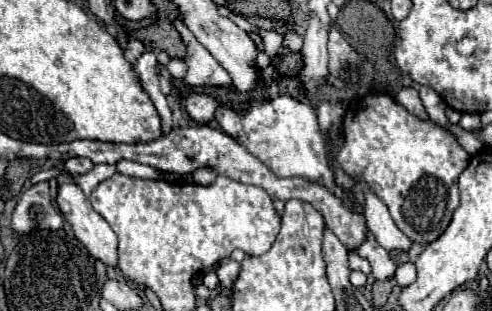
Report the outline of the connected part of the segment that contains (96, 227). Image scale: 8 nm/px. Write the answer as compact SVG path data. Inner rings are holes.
M59 185L57 207L69 221L75 237L89 249L89 253L105 265L117 263L117 235L105 219L89 203L89 197L75 185Z

